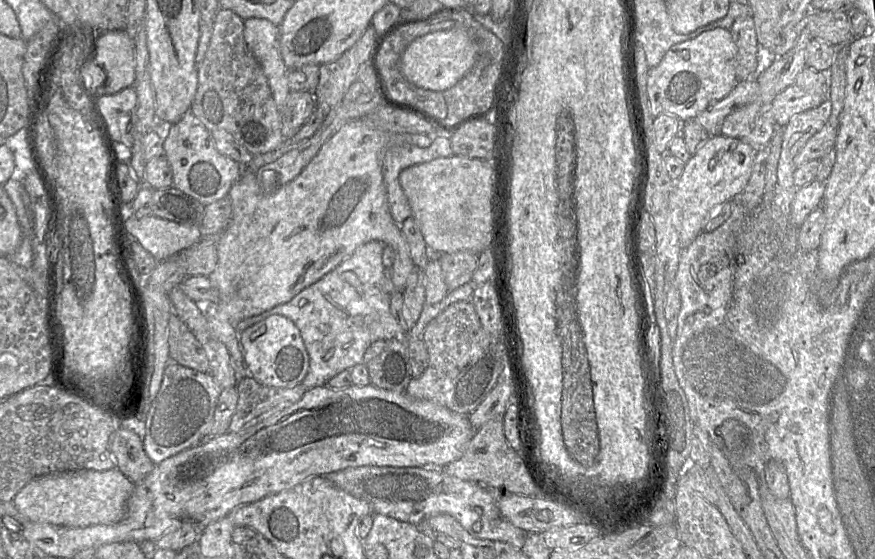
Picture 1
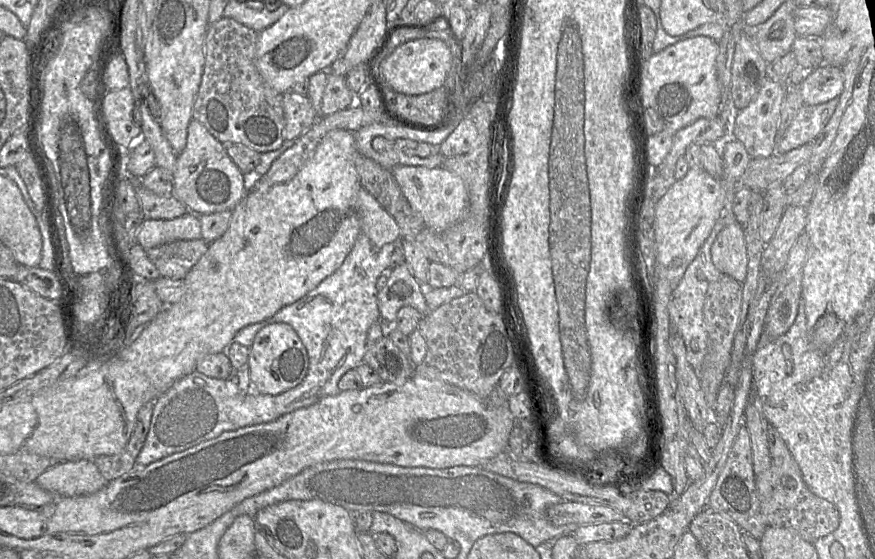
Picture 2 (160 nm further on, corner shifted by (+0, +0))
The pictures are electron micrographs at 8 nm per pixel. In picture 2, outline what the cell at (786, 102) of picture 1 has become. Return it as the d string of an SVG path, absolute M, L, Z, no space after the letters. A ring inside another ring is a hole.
M820 65L807 72L799 85L803 104L808 106L824 104L838 98L844 88L841 68Z

